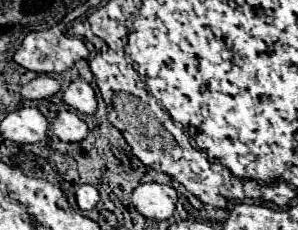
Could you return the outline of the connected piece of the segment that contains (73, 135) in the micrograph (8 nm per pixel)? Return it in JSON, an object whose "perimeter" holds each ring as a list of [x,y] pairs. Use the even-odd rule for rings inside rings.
{"perimeter":[[[61,111],[51,125],[53,133],[65,141],[65,143],[79,143],[87,137],[89,129],[85,125],[85,121],[79,119],[79,115],[75,111]]]}

